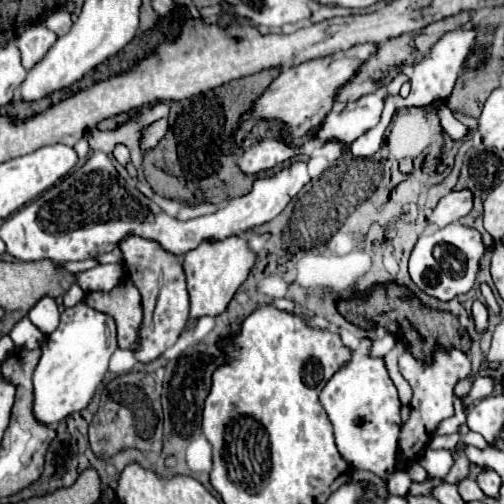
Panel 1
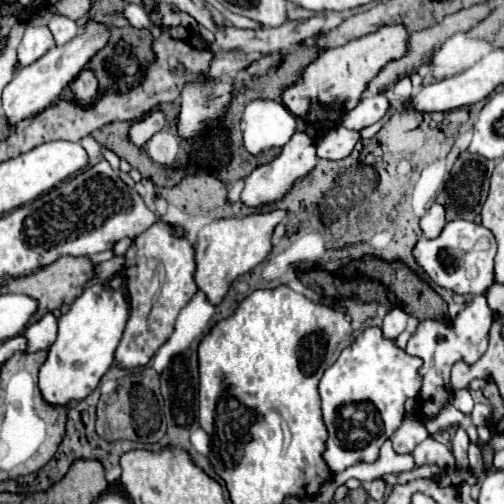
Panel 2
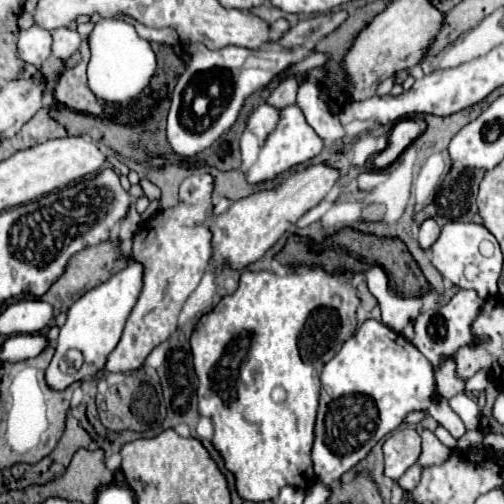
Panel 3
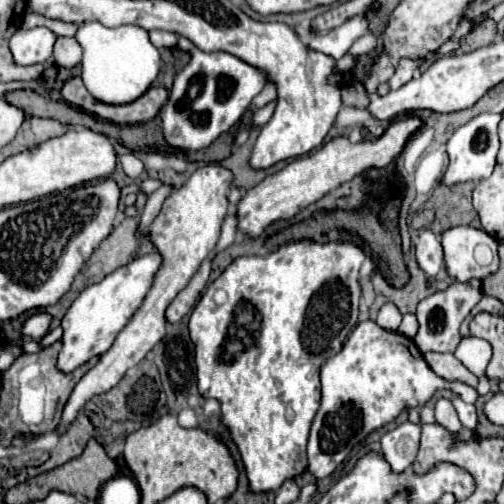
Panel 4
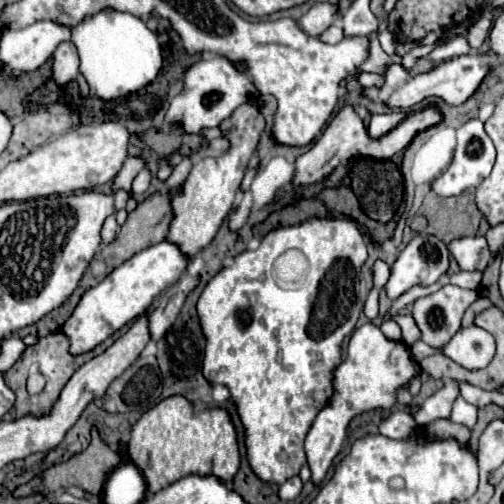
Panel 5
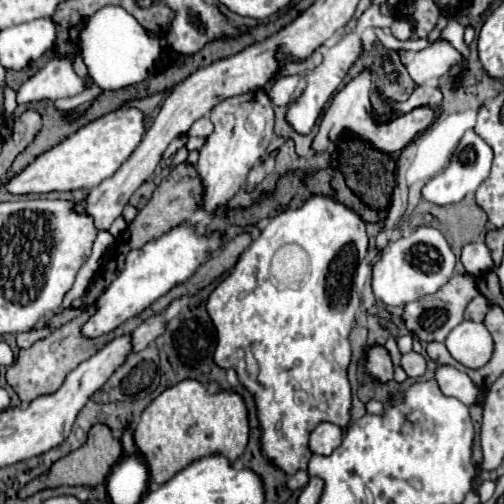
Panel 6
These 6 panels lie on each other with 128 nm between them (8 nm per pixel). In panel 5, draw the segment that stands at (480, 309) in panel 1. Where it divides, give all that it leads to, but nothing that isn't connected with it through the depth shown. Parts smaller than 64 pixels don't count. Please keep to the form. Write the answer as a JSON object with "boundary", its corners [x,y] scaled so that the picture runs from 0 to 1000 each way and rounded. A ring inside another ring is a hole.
{"boundary":[[[885,563],[869,579],[829,591],[817,627],[837,655],[837,675],[857,690],[877,694],[913,655],[917,627],[944,591],[944,575],[921,575],[901,563]]]}

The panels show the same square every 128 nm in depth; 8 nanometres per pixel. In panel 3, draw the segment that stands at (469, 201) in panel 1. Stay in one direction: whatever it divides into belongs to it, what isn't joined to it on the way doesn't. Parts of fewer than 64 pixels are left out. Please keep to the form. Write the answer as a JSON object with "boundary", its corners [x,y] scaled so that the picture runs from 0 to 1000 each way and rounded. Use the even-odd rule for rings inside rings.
{"boundary":[[[845,433],[845,437],[837,440],[837,448],[833,448],[833,460],[829,460],[829,480],[833,480],[833,488],[837,488],[841,496],[849,496],[849,492],[865,480],[869,464],[873,464],[873,448],[865,444],[865,437],[861,437],[861,433]]]}

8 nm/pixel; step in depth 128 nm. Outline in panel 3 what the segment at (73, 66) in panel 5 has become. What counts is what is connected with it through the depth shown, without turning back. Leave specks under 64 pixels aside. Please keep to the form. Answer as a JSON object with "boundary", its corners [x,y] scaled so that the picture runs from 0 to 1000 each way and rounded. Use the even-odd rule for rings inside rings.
{"boundary":[[[135,52],[103,60],[103,75],[107,75],[103,107],[119,119],[135,119],[159,95],[159,83],[163,83],[155,60],[135,56]]]}

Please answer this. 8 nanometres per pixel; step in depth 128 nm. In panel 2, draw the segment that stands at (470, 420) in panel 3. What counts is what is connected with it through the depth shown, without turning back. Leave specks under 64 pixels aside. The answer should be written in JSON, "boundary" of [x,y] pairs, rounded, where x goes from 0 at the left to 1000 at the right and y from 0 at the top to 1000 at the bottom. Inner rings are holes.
{"boundary":[[[901,774],[893,802],[901,802],[905,810],[913,810],[913,813],[925,817],[925,821],[933,821],[933,817],[937,817],[937,806],[940,806],[937,786],[933,786],[929,774]]]}

